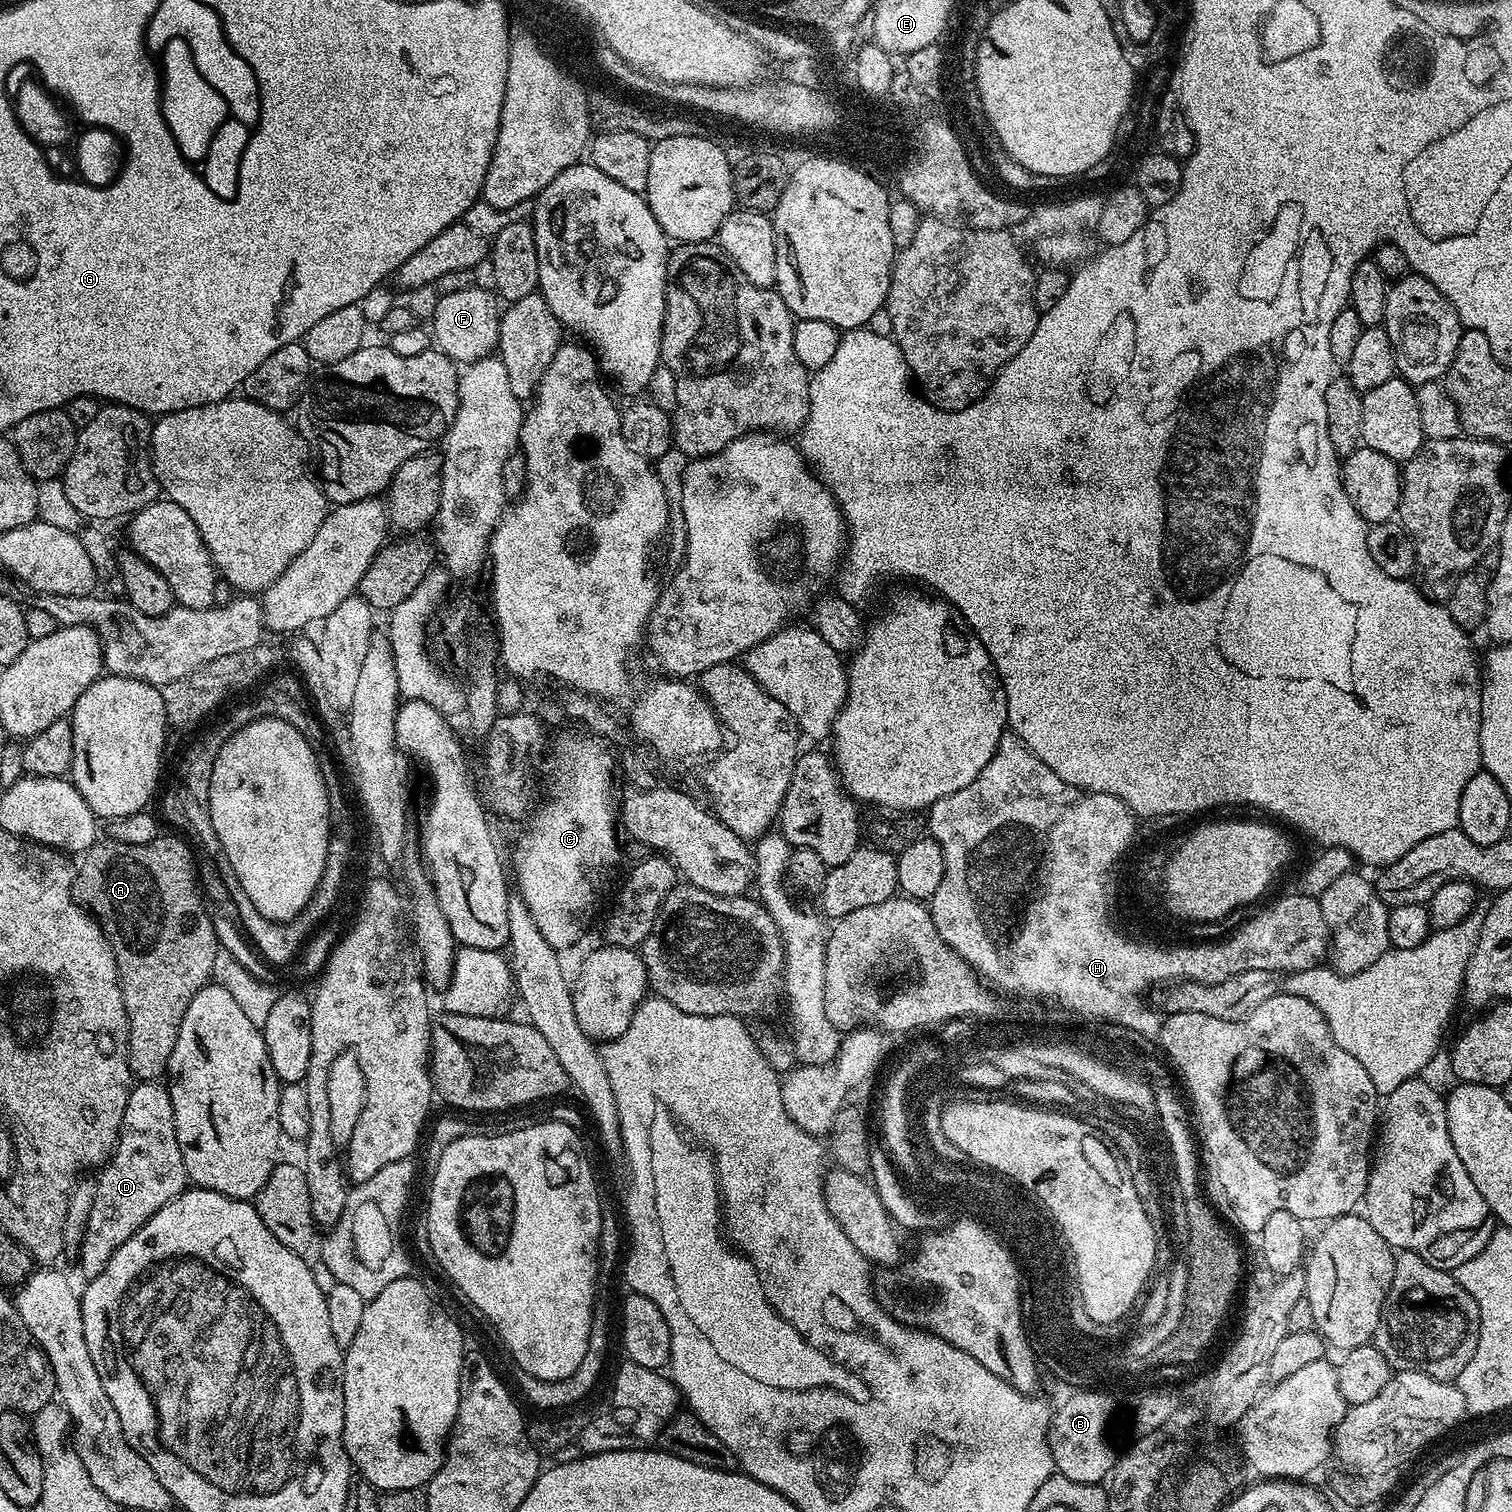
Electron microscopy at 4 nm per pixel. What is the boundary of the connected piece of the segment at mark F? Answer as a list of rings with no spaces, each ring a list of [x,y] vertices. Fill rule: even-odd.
[[[479,286],[454,290],[454,294],[441,296],[438,310],[434,310],[430,331],[435,347],[447,354],[457,365],[474,364],[476,360],[491,357],[497,351],[502,312],[499,307],[496,309],[497,297],[489,289],[488,292]]]

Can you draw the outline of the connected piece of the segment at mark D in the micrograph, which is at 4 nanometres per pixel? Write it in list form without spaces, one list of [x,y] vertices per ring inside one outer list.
[[[140,1082],[133,1087],[112,1159],[103,1165],[100,1174],[96,1180],[98,1194],[94,1198],[94,1210],[90,1210],[90,1222],[78,1255],[78,1262],[88,1278],[102,1274],[114,1250],[155,1212],[162,1210],[162,1206],[181,1196],[189,1187],[186,1162],[182,1162],[174,1126],[174,1106],[163,1083]]]

